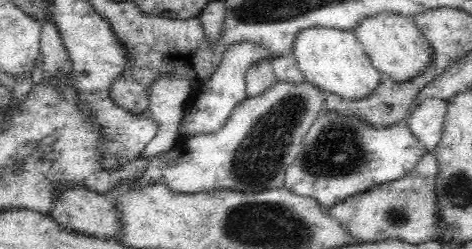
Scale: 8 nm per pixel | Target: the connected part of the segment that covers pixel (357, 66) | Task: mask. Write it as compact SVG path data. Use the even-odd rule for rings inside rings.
M332 27L301 29L297 31L291 47L304 81L316 85L323 92L341 96L343 100L359 100L370 95L379 85L381 73L373 67L351 29L349 31Z

